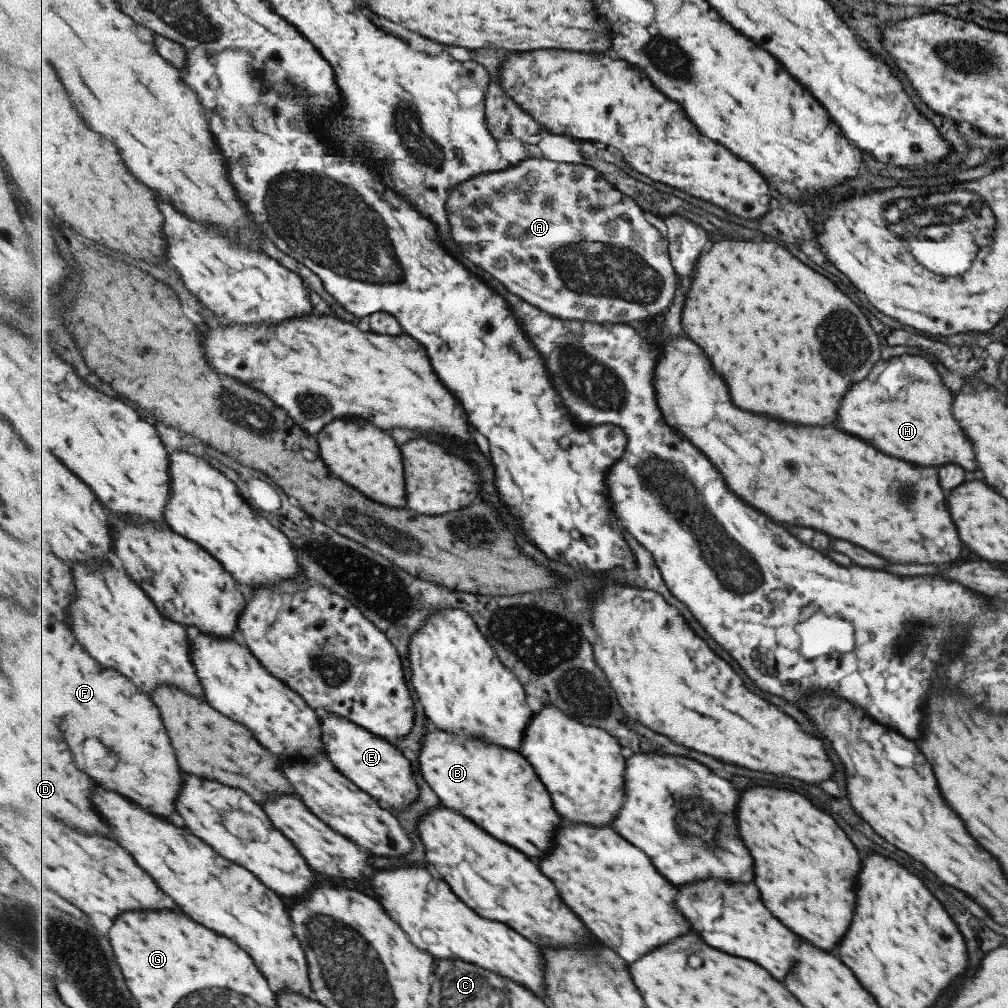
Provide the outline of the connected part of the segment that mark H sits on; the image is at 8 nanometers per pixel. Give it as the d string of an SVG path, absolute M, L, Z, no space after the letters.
M893 356L877 362L861 382L851 384L839 406L835 426L843 432L855 432L855 436L879 452L907 462L923 466L959 464L965 470L973 470L971 444L953 422L949 408L951 394L927 360L919 356Z

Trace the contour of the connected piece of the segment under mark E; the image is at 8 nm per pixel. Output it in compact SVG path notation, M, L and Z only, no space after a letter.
M321 707L316 708L319 718L323 720L322 740L327 746L327 756L335 767L345 776L350 777L372 797L385 801L390 809L405 809L419 795L419 784L415 780L411 760L406 757L393 742L373 734L363 725L351 721L349 717L335 715Z

